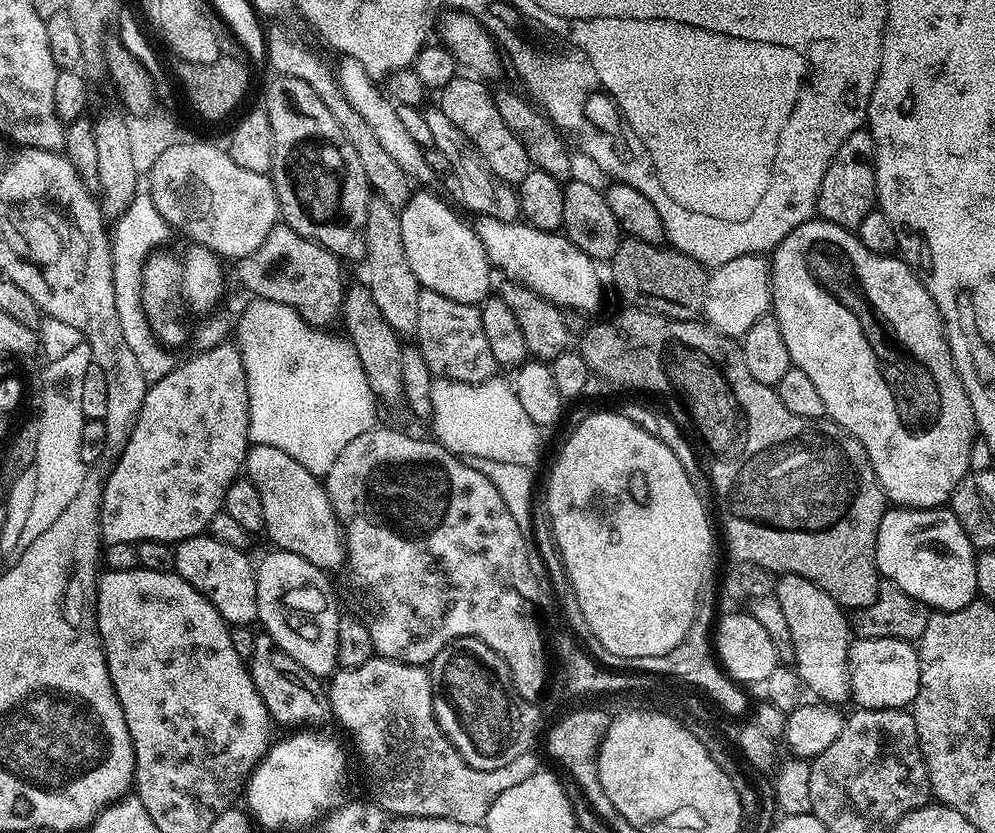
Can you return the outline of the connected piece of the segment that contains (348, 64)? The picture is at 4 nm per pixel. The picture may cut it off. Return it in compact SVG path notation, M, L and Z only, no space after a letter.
M345 59L341 68L338 68L338 79L340 89L346 94L346 98L350 102L350 106L354 106L354 110L358 110L358 114L362 114L362 118L366 118L366 122L370 126L374 126L374 134L378 137L378 142L386 150L386 154L390 154L390 158L394 158L394 162L398 162L398 166L403 172L407 172L413 181L421 180L421 185L428 186L434 173L430 166L426 164L423 158L424 150L420 149L418 142L414 142L414 138L410 138L410 133L402 126L402 122L398 119L398 110L396 105L383 91L378 89L377 81L371 80L366 74L366 70L362 70L362 66L358 66L358 62Z

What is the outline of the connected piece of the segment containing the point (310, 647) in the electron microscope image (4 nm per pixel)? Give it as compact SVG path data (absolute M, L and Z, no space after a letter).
M272 550L255 565L259 627L279 646L317 678L331 677L338 665L338 622L342 615L329 573L290 554Z

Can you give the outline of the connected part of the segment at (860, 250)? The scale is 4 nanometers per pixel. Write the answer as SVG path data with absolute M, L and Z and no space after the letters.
M819 218L808 220L802 226L798 226L794 230L790 230L790 234L786 234L786 238L782 238L782 242L770 256L770 263L772 266L772 307L770 309L771 315L775 316L778 326L782 329L782 339L786 342L786 350L790 350L790 358L792 359L792 367L798 370L803 370L810 379L814 381L814 386L818 390L818 394L822 398L822 406L826 413L827 419L833 420L840 428L845 428L858 443L860 443L866 450L866 454L870 458L870 462L874 466L874 474L878 478L878 482L882 486L885 497L893 505L902 508L938 508L947 505L951 501L954 490L958 486L958 482L962 482L962 478L970 471L968 463L970 462L970 446L978 439L978 429L976 426L976 419L974 418L974 410L970 398L966 394L964 384L960 380L960 376L956 372L956 363L952 361L952 352L948 348L948 337L944 330L944 319L940 317L938 306L934 302L934 298L926 290L926 286L921 282L920 277L904 263L903 259L897 258L895 255L879 256L870 250L866 250L866 246L862 246L859 236L855 231L838 226L834 222L826 222Z

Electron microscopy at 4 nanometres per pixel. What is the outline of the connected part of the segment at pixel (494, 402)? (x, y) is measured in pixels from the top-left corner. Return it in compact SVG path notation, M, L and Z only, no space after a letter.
M493 378L481 384L463 384L453 380L432 381L434 414L430 421L435 439L461 458L490 458L494 462L514 462L514 466L532 468L540 460L541 429L530 422L507 379Z

